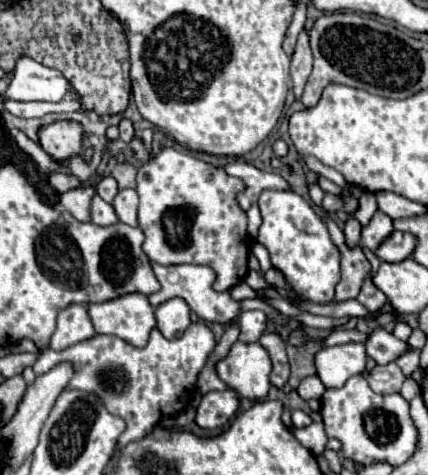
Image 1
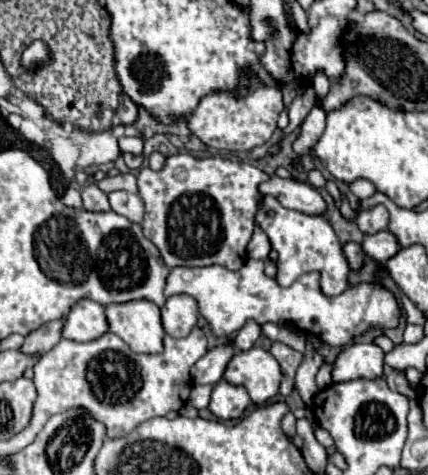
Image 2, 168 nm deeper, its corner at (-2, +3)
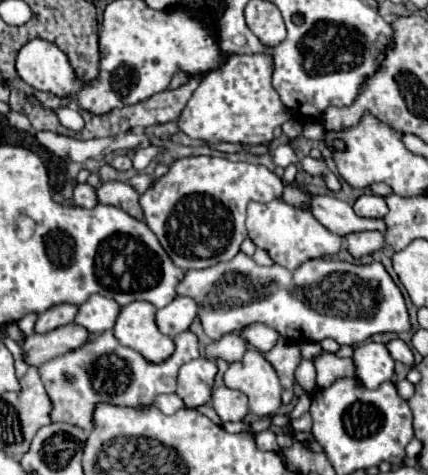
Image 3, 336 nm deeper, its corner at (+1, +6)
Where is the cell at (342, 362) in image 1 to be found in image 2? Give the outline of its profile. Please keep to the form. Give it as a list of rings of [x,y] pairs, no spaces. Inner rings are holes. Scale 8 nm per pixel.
[[[352,343],[344,347],[332,363],[332,381],[344,383],[350,379],[374,379],[384,373],[384,351],[374,343]]]

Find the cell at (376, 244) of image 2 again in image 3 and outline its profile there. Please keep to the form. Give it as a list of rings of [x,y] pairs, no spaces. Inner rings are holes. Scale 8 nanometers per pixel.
[[[355,232],[345,236],[345,246],[353,258],[363,258],[381,250],[385,246],[385,236],[381,232]]]

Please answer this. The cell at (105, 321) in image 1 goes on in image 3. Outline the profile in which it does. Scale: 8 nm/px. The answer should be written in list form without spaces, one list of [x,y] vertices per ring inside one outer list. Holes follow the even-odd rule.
[[[147,302],[123,306],[115,324],[115,338],[123,346],[137,350],[147,362],[159,364],[173,354],[175,342],[159,332],[155,324],[155,312],[155,306]]]

